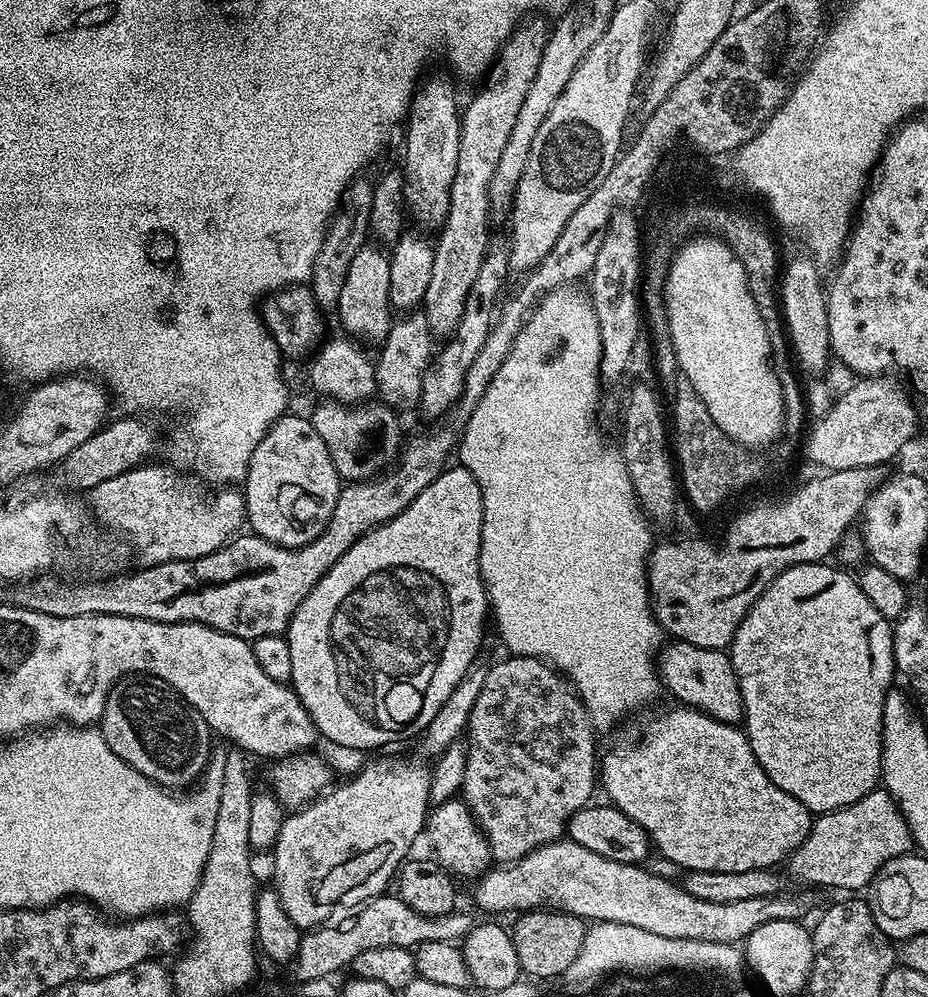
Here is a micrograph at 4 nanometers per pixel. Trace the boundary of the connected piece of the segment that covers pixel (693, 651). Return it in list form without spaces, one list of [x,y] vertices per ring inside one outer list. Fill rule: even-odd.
[[[673,639],[665,643],[658,653],[658,675],[666,692],[677,696],[681,705],[696,708],[727,724],[739,725],[743,721],[742,690],[738,686],[732,657],[727,651]]]

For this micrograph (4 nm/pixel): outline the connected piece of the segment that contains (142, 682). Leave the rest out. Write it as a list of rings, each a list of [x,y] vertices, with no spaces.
[[[155,678],[119,680],[106,698],[98,727],[106,738],[106,746],[110,746],[110,750],[118,754],[118,758],[125,760],[128,767],[136,771],[137,776],[144,776],[169,790],[184,790],[195,785],[204,775],[208,762],[214,755],[214,733],[208,727],[206,718],[202,718],[202,714],[198,714],[198,710],[186,703],[171,686]]]

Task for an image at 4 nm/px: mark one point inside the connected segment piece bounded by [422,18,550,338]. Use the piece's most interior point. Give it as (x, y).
(485, 124)

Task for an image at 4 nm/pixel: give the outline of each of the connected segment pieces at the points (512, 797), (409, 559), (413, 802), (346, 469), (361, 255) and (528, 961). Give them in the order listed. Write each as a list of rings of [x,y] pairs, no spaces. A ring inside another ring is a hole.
[[[509,655],[508,660],[500,660],[496,665],[491,665],[486,674],[486,682],[482,686],[482,694],[478,694],[478,702],[474,702],[474,710],[470,710],[468,727],[466,729],[466,743],[468,753],[466,754],[466,774],[464,775],[464,787],[462,799],[472,811],[472,817],[476,820],[480,831],[488,839],[488,845],[492,851],[493,861],[515,862],[521,860],[526,854],[544,844],[552,844],[561,839],[568,831],[570,818],[578,810],[588,807],[593,799],[592,791],[598,788],[598,751],[596,752],[596,736],[591,714],[588,713],[586,705],[580,700],[579,694],[567,676],[561,674],[548,662],[539,656],[516,656]]]
[[[462,466],[445,467],[438,478],[434,478],[434,482],[430,482],[430,486],[426,486],[426,490],[422,490],[422,494],[418,494],[418,498],[414,498],[414,502],[410,502],[410,506],[406,506],[406,510],[402,510],[402,514],[398,514],[398,518],[387,520],[382,526],[378,526],[373,532],[367,532],[364,537],[354,546],[350,546],[350,550],[346,550],[346,554],[342,554],[342,558],[338,558],[338,562],[334,562],[334,566],[330,566],[330,570],[326,570],[326,574],[318,582],[318,586],[314,586],[310,590],[310,594],[306,594],[306,598],[302,602],[302,606],[298,606],[298,610],[294,610],[292,621],[288,623],[286,639],[290,646],[290,663],[294,665],[290,687],[296,696],[302,702],[302,706],[306,706],[306,710],[310,714],[310,718],[314,722],[317,733],[321,737],[324,736],[332,744],[337,744],[340,748],[384,748],[387,744],[396,744],[399,740],[408,740],[411,736],[419,737],[430,726],[430,722],[434,722],[434,714],[438,714],[438,710],[442,710],[442,702],[446,702],[446,698],[450,698],[450,693],[454,691],[454,686],[458,686],[458,682],[462,682],[462,678],[473,664],[477,663],[480,647],[484,644],[484,623],[490,620],[490,605],[488,602],[488,592],[484,588],[484,580],[480,577],[480,535],[482,534],[482,522],[484,521],[484,507],[482,506],[482,490],[478,486],[478,482],[474,478],[474,474],[470,474],[470,470],[466,470]]]
[[[372,760],[357,776],[349,778],[345,784],[329,787],[319,798],[312,801],[311,804],[305,804],[304,807],[295,809],[291,814],[285,815],[284,824],[281,832],[278,834],[274,851],[271,853],[272,860],[276,863],[276,869],[273,870],[272,876],[274,887],[278,898],[282,898],[282,906],[286,910],[286,914],[290,914],[290,922],[294,922],[302,930],[315,928],[316,925],[324,923],[325,920],[332,919],[341,910],[351,910],[368,900],[374,899],[385,891],[384,888],[388,883],[393,883],[394,877],[399,873],[408,852],[412,848],[412,843],[416,840],[416,835],[426,828],[426,821],[430,811],[430,782],[432,777],[427,767],[423,768],[420,764],[408,764],[406,766],[394,766],[380,760]]]
[[[324,398],[319,401],[310,419],[314,430],[318,430],[330,458],[345,481],[367,480],[387,469],[397,459],[402,447],[400,420],[395,411],[383,402],[361,402],[355,406],[345,406]]]
[[[366,242],[362,250],[354,254],[350,262],[350,270],[346,270],[346,282],[342,282],[342,294],[338,294],[338,302],[334,306],[334,312],[340,315],[341,326],[348,331],[345,333],[365,345],[383,344],[394,323],[394,309],[390,302],[390,262],[388,258],[389,253],[383,247]]]
[[[528,910],[515,919],[516,925],[511,925],[510,931],[521,973],[525,977],[537,976],[540,980],[552,980],[560,975],[563,977],[582,950],[586,921],[580,916],[559,910]]]

